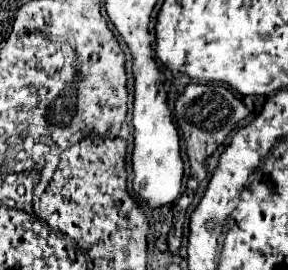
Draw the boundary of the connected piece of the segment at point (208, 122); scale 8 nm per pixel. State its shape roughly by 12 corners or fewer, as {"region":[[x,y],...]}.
{"region":[[187,85],[173,107],[191,175],[249,111],[225,85]]}

